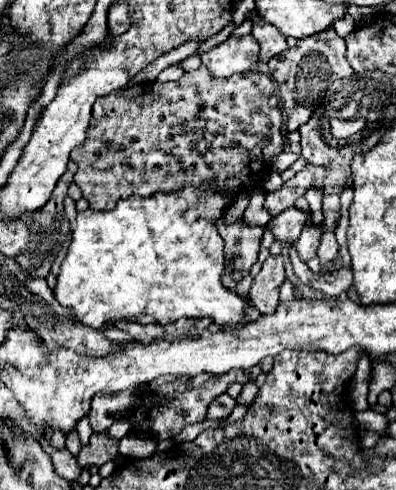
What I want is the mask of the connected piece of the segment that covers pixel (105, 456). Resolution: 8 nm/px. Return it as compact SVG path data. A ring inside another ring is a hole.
M93 434L89 444L81 448L77 462L79 466L101 466L117 456L117 440L111 440L107 434Z

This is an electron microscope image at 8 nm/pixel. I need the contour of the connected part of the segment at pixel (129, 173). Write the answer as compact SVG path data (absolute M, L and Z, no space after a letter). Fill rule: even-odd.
M201 64L201 68L185 72L177 82L143 82L97 100L85 144L77 146L71 156L79 164L75 182L91 210L113 210L119 200L133 194L153 196L155 192L177 192L183 184L219 180L219 192L227 190L233 196L223 210L227 212L241 192L261 188L269 176L271 168L267 166L287 144L283 124L285 118L277 84L267 74L253 70L229 78L215 78Z

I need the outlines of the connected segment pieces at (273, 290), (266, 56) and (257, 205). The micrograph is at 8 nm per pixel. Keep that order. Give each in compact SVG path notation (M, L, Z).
M269 256L251 284L251 302L261 314L271 314L279 306L279 288L285 282L283 256Z
M249 16L253 18L253 36L257 38L261 52L259 52L259 62L269 62L273 56L281 54L287 48L285 36L281 36L281 32L277 32L277 28L273 28L271 24L267 24L263 18L259 16Z
M249 202L247 210L245 210L245 218L249 220L249 224L267 226L273 216L269 216L269 212L265 212L265 208L263 208L261 202Z

